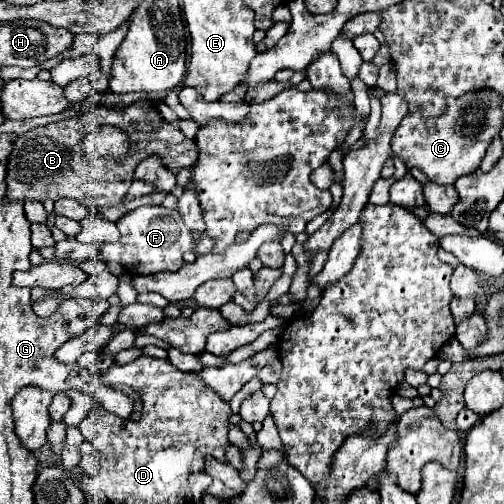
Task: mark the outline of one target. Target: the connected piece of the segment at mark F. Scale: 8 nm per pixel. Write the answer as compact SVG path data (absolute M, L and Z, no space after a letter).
M138 207L116 223L120 229L118 243L104 243L100 247L100 259L120 263L132 275L152 275L158 271L178 271L184 265L182 255L192 251L196 255L210 253L214 249L214 239L204 231L202 239L194 239L194 233L186 227L182 215L176 209L158 207Z

